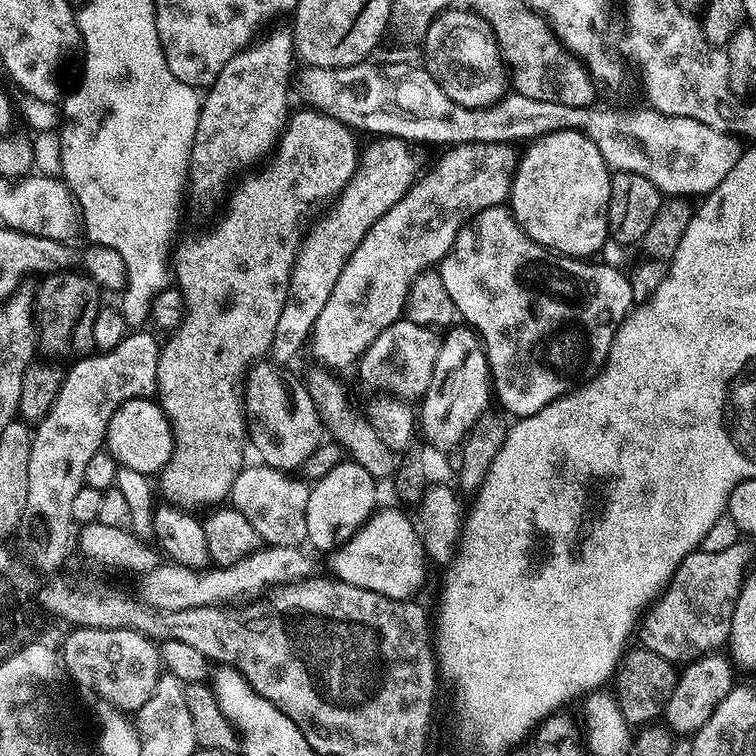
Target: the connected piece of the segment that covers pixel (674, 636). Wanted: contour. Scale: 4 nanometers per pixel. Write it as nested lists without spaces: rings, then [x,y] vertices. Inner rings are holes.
[[[741,540],[721,553],[691,552],[675,572],[659,600],[645,613],[638,628],[639,643],[677,666],[690,664],[725,647],[738,594],[751,569],[754,550]]]

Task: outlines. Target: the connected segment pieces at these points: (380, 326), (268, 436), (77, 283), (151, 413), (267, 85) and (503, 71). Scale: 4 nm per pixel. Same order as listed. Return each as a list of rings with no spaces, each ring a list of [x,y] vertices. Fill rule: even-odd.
[[[458,144],[447,149],[448,152],[428,173],[426,171],[396,205],[374,222],[366,231],[358,248],[350,254],[334,283],[317,321],[314,322],[310,348],[331,369],[348,368],[357,363],[364,351],[395,320],[405,315],[405,304],[412,283],[420,273],[439,265],[446,253],[454,246],[460,229],[478,215],[483,208],[495,208],[503,205],[512,195],[512,180],[516,177],[518,165],[517,149],[510,144]]]
[[[257,362],[248,369],[242,388],[247,439],[267,467],[285,474],[293,473],[294,468],[303,469],[306,458],[314,454],[326,436],[325,425],[314,398],[308,393],[307,383],[288,371],[292,370],[282,371],[281,365],[273,362]]]
[[[80,270],[49,272],[34,292],[34,308],[38,313],[38,348],[53,361],[75,361],[96,348],[94,342],[94,318],[102,307],[102,290]],[[53,356],[53,357],[50,357]]]
[[[155,399],[128,400],[120,404],[110,418],[106,451],[116,460],[117,465],[130,467],[144,476],[151,477],[166,466],[173,450],[172,427]]]
[[[287,27],[280,28],[277,32],[270,33],[265,40],[257,39],[238,54],[234,54],[234,58],[230,58],[230,62],[222,66],[215,82],[203,93],[198,114],[198,130],[194,130],[194,146],[188,163],[190,200],[198,207],[212,208],[220,199],[223,201],[229,191],[228,183],[239,172],[247,173],[257,167],[255,164],[259,160],[267,161],[273,155],[290,119],[288,96],[290,100],[290,85],[294,80],[292,60],[294,61],[294,45],[291,31]]]
[[[453,6],[430,22],[422,41],[422,64],[446,98],[467,108],[489,108],[503,100],[509,91],[510,73],[487,22],[477,12],[461,8]]]

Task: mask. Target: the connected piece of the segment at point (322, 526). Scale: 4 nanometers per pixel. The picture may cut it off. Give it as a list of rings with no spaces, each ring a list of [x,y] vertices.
[[[341,462],[331,468],[321,480],[315,481],[309,487],[306,502],[307,543],[313,544],[323,554],[347,543],[377,511],[376,486],[378,480],[353,462]]]

